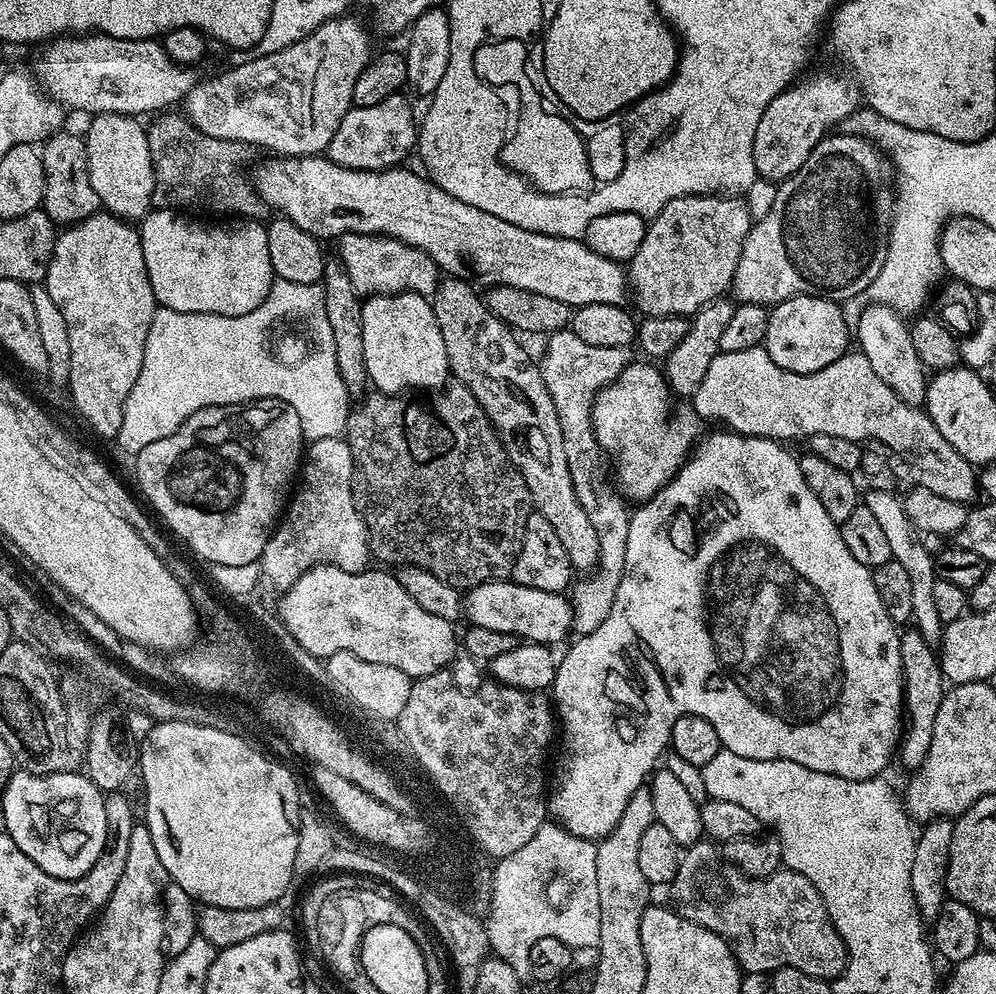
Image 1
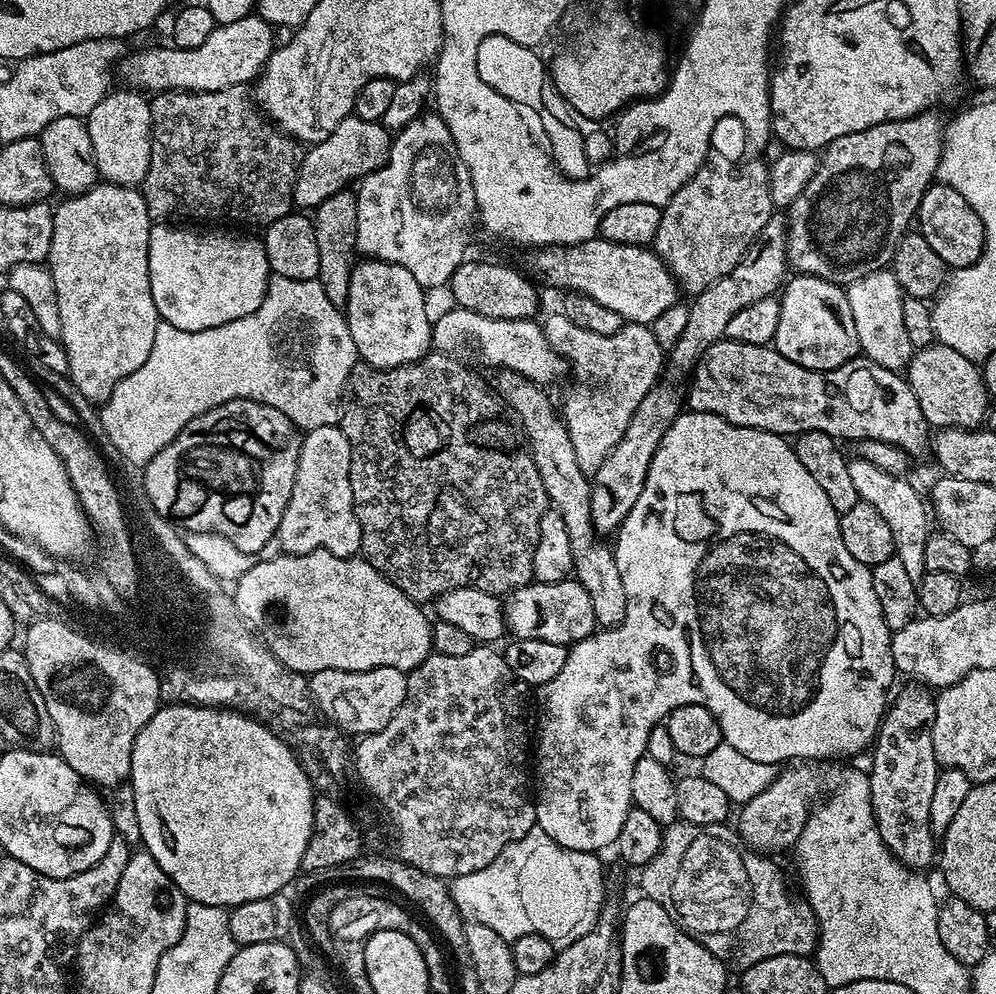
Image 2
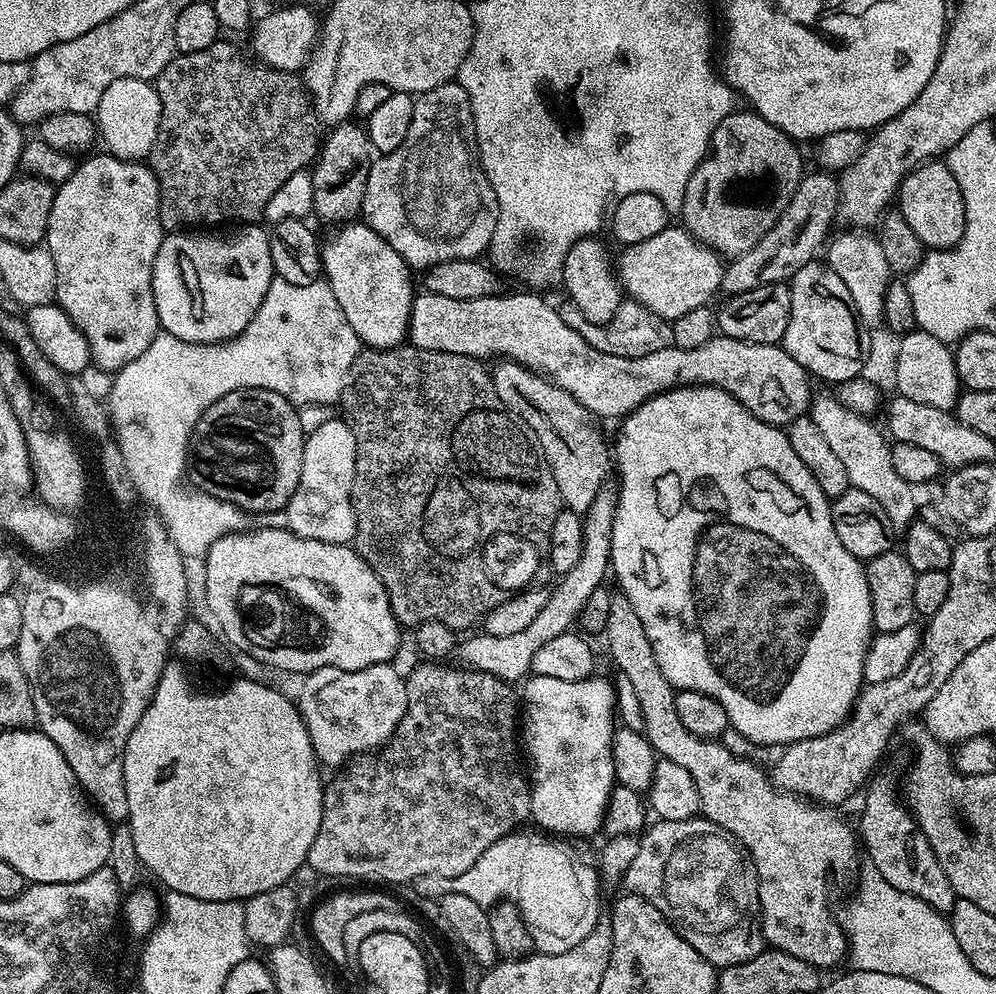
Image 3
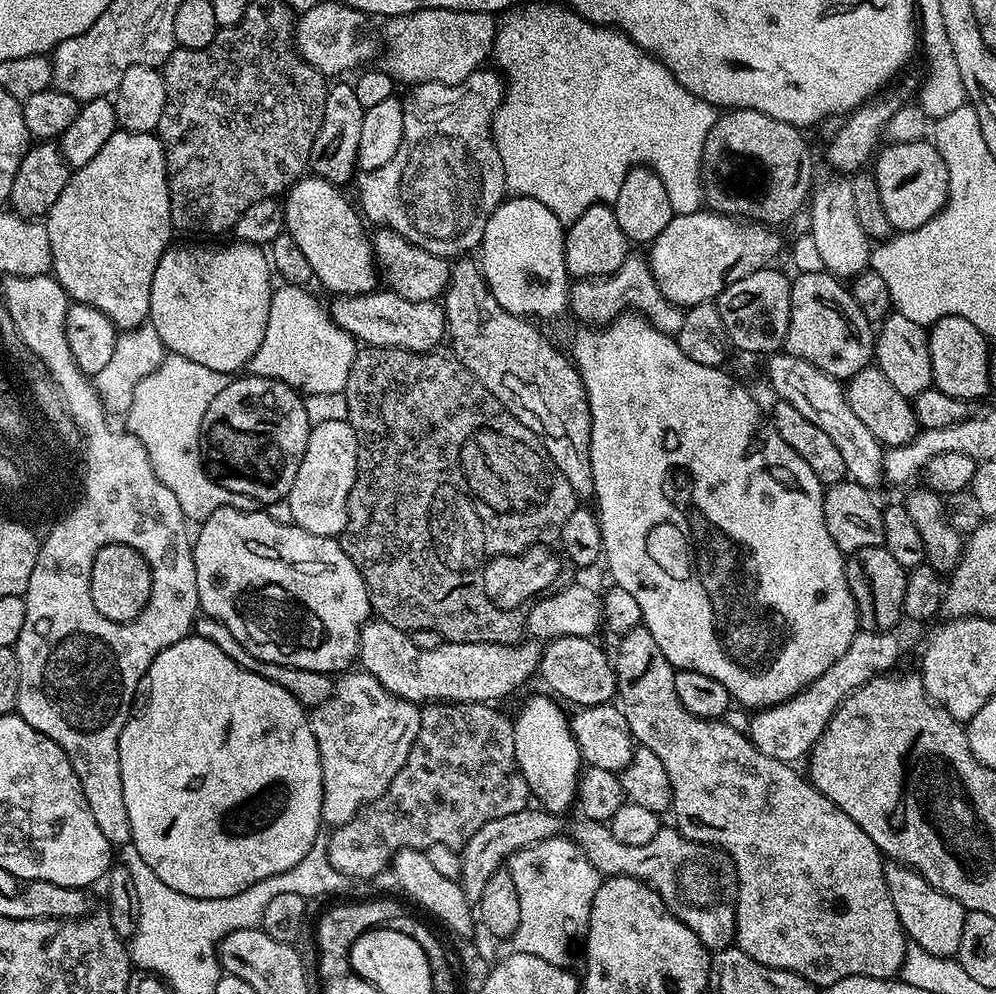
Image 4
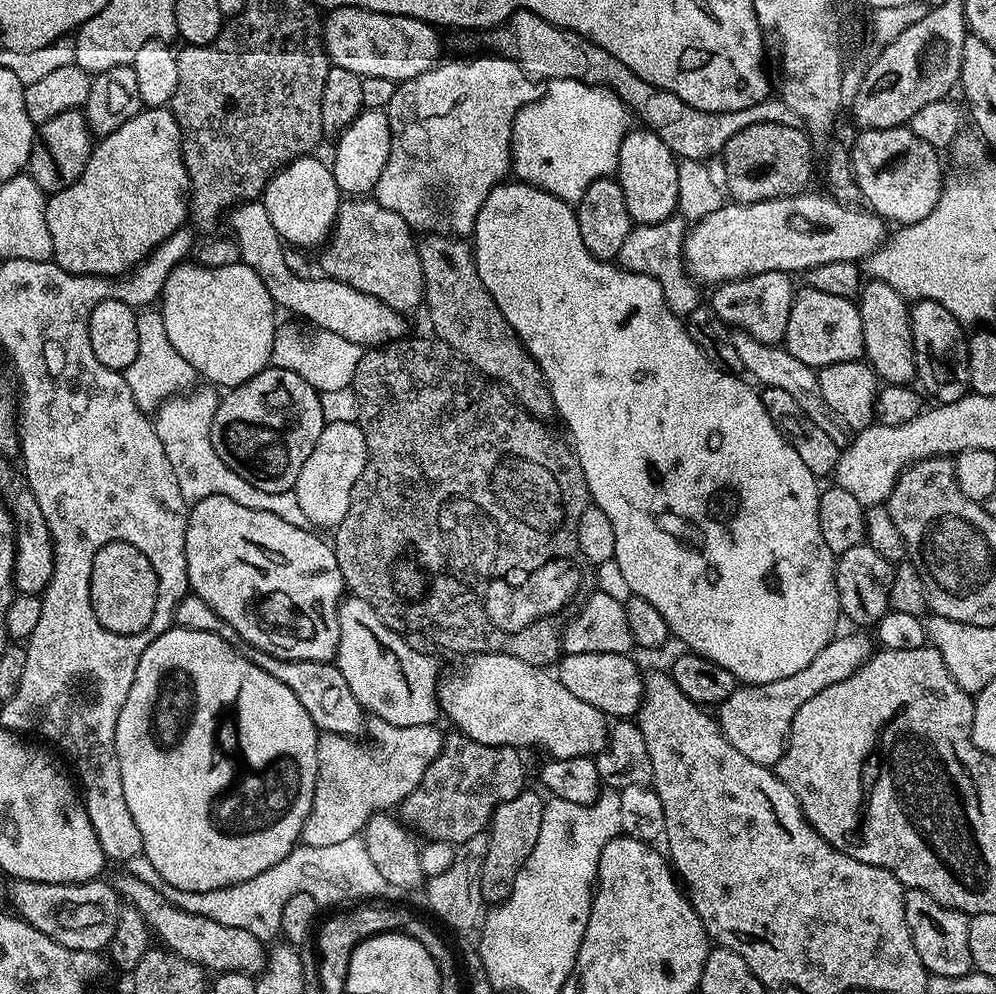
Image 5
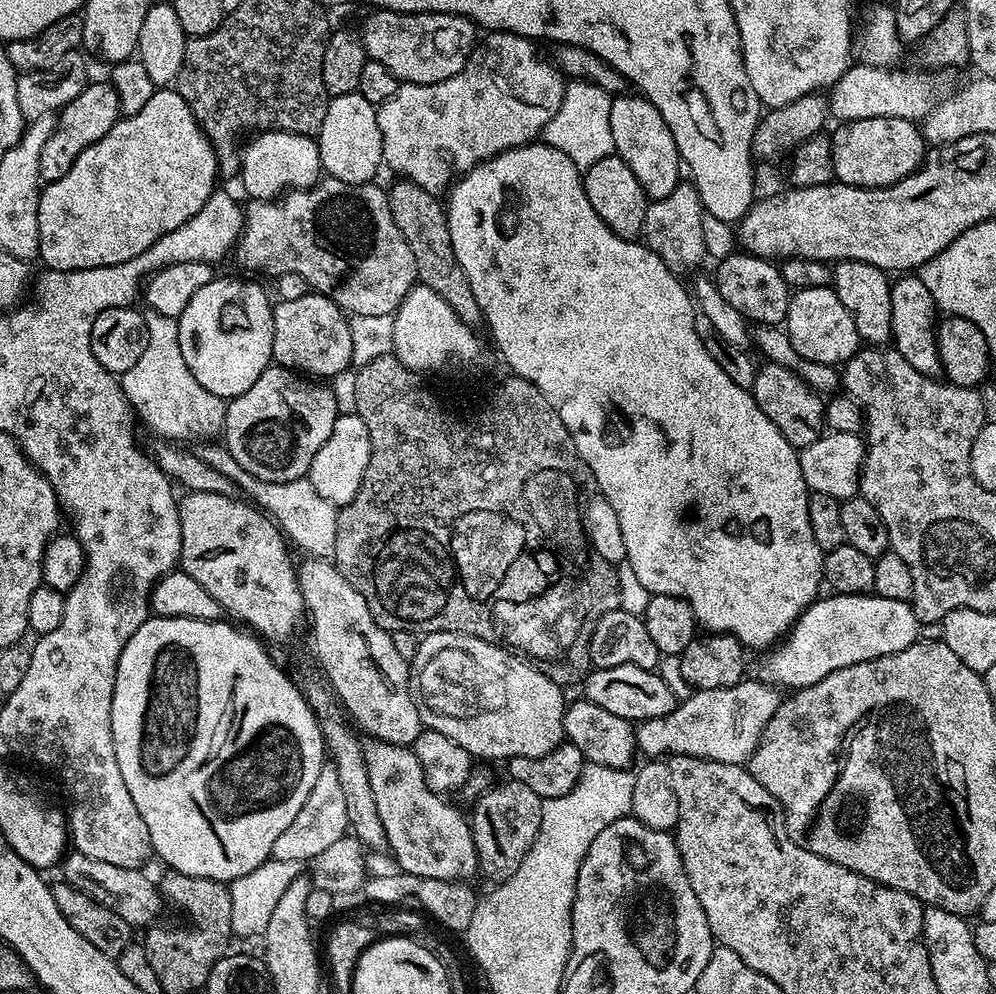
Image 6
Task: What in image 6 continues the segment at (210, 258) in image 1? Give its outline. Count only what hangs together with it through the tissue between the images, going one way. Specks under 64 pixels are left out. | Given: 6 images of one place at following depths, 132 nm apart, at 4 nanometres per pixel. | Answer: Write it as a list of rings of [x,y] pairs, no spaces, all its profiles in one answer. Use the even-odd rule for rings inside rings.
[[[213,278],[190,302],[186,302],[186,310],[176,321],[178,326],[178,346],[182,346],[182,358],[186,358],[186,366],[210,390],[210,394],[221,396],[223,400],[233,400],[238,394],[246,394],[254,382],[273,363],[272,347],[274,346],[274,318],[272,317],[273,301],[252,280],[220,280]]]

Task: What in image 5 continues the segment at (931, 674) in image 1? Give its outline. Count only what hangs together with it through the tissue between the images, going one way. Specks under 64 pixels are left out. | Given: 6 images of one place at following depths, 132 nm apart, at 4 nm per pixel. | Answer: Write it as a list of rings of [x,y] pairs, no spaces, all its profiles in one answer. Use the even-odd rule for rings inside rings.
[[[917,888],[905,891],[904,909],[910,938],[914,938],[914,950],[918,950],[918,958],[922,958],[922,966],[928,973],[942,978],[958,978],[973,971],[968,945],[969,917],[965,913],[942,906],[942,902],[934,902],[930,894]]]

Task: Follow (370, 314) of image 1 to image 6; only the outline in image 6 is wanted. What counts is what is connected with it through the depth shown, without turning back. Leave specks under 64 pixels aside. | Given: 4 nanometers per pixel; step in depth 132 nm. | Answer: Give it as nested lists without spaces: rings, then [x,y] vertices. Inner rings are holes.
[[[264,130],[253,136],[248,145],[243,145],[238,173],[252,200],[274,200],[297,188],[309,188],[321,179],[319,146],[312,136],[279,130]]]

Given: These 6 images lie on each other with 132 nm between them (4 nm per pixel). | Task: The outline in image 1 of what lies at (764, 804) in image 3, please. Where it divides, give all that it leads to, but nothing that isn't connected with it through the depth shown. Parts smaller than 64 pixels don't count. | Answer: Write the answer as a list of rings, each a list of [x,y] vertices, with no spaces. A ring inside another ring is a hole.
[[[455,278],[441,279],[430,299],[434,318],[438,318],[442,342],[446,342],[451,375],[459,383],[465,384],[470,394],[474,394],[474,398],[478,398],[482,410],[495,426],[504,449],[508,451],[508,460],[516,467],[518,474],[526,478],[533,509],[540,512],[542,518],[550,522],[550,526],[554,526],[554,531],[558,533],[573,569],[580,574],[591,573],[600,562],[598,530],[594,530],[590,517],[582,508],[582,502],[578,500],[578,494],[574,492],[570,466],[566,466],[566,450],[562,450],[562,426],[558,426],[558,414],[554,410],[550,390],[546,390],[546,382],[542,382],[539,363],[528,357],[527,350],[516,341],[517,333],[489,310],[488,305],[484,303],[483,295],[468,281]]]

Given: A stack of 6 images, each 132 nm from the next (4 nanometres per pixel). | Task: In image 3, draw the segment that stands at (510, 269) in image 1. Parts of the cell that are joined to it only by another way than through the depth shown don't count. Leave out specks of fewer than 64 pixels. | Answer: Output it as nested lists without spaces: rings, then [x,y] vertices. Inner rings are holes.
[[[669,226],[662,230],[662,234],[654,234],[654,238],[646,238],[646,242],[629,244],[614,264],[614,272],[618,283],[631,299],[638,301],[642,306],[649,308],[654,314],[669,322],[682,318],[682,314],[689,310],[698,310],[709,303],[715,292],[721,287],[726,267],[725,261],[715,248],[701,244],[690,232],[684,231],[680,226]]]

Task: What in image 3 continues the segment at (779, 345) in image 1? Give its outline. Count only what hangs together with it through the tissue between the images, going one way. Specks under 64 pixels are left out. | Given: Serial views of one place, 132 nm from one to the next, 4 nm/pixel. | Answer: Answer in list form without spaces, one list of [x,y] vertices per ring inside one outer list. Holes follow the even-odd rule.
[[[813,262],[802,266],[790,281],[790,322],[786,322],[786,334],[782,347],[788,351],[790,358],[802,366],[809,377],[825,380],[828,384],[839,386],[848,380],[857,379],[860,372],[868,364],[868,355],[872,352],[870,330],[859,320],[855,310],[854,298],[850,298],[850,290],[846,290],[846,282],[834,274],[827,263]]]

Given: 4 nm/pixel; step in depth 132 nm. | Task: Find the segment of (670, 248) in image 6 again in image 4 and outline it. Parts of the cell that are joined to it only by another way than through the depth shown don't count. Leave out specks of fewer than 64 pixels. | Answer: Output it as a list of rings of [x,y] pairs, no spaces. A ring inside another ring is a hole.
[[[644,254],[641,256],[628,255],[626,262],[622,262],[622,266],[618,266],[618,270],[614,270],[612,276],[601,276],[594,280],[576,280],[569,289],[568,304],[571,315],[576,315],[580,322],[588,326],[603,326],[615,319],[623,310],[633,310],[645,316],[659,332],[669,334],[682,330],[682,318],[685,314],[685,309],[681,308],[679,304],[672,304],[665,298],[658,282],[652,276],[652,267],[648,264],[648,257]]]

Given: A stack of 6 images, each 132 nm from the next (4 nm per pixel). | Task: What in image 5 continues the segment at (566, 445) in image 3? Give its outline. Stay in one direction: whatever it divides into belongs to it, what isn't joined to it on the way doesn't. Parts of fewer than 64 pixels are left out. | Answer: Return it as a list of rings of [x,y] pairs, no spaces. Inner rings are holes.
[[[429,232],[419,237],[416,249],[422,262],[423,307],[428,308],[428,320],[436,331],[433,333],[477,372],[503,385],[527,412],[537,418],[552,416],[554,407],[548,383],[510,322],[506,322],[502,310],[498,310],[498,302],[494,302],[490,290],[486,290],[478,274],[473,245],[458,236]]]

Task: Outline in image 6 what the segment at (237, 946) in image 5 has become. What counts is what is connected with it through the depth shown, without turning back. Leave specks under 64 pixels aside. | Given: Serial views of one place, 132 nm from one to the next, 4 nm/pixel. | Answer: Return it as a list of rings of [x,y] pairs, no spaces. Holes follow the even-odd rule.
[[[72,850],[63,857],[63,883],[74,886],[74,890],[82,890],[94,902],[114,910],[122,922],[132,925],[133,929],[144,930],[155,925],[160,916],[162,893],[155,883],[148,881],[147,871],[126,866],[114,866],[111,862],[98,862],[98,858],[83,856],[82,853]]]

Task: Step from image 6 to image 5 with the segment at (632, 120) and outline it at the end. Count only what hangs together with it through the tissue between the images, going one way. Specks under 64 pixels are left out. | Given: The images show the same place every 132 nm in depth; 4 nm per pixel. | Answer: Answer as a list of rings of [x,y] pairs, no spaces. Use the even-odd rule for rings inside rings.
[[[647,126],[633,127],[624,135],[618,150],[618,166],[614,178],[622,186],[626,210],[633,225],[657,224],[669,220],[678,208],[678,157]]]

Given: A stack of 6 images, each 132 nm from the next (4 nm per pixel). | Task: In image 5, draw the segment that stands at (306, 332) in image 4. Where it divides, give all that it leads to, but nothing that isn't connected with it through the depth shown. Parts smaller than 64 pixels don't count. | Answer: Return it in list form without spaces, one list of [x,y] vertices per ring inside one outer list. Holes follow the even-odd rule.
[[[277,327],[271,367],[294,370],[298,378],[310,382],[310,386],[314,386],[321,394],[347,389],[354,378],[354,370],[358,370],[358,362],[362,355],[361,345],[355,344],[350,338],[342,338],[342,334],[319,330],[313,333],[313,336],[303,336],[296,328]]]

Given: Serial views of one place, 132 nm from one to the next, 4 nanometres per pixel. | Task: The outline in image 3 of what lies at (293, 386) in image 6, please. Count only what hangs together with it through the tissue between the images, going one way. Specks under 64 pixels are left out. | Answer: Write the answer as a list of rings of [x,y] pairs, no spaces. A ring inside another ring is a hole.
[[[261,388],[234,390],[202,414],[190,441],[190,480],[199,491],[208,492],[214,498],[222,498],[235,508],[253,514],[279,513],[287,509],[290,498],[298,486],[302,474],[302,454],[306,439],[306,427],[300,421],[297,405],[291,404],[282,394]]]

